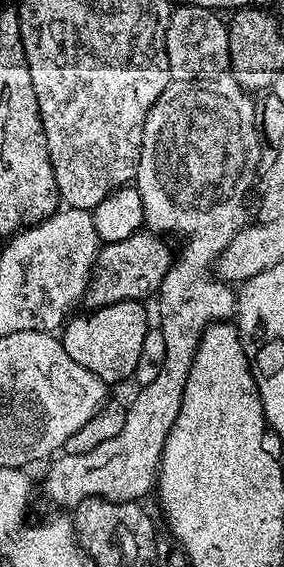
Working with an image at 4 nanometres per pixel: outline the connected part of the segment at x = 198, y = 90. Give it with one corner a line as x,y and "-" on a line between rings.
220,75
204,81
172,80
171,85
161,93
161,99
157,99
151,108
143,128
141,159
133,185
141,195
146,228
160,235
180,233
187,240
183,250
180,253
178,250
172,260
171,270
165,275
157,294
157,327
165,335
165,364
161,366
157,379
142,386
131,405
126,406
125,427
121,427
121,432
114,439
101,443
101,447
93,447
93,451
85,451
85,455
63,453
50,462
51,470
43,481
43,493
53,504
64,505
67,508
64,510
71,511
90,497
139,503
150,489
152,492
156,488
165,439
173,423
177,423
177,411
181,411
189,367
193,367
199,340
210,325
226,322
237,313
236,290
228,282
216,279
212,269
233,235
240,233
249,223
243,200
250,195
255,185
255,176
258,173
260,176
262,163
263,142
261,125
257,120
257,101
239,86
233,76

